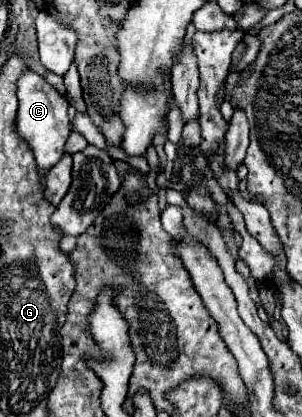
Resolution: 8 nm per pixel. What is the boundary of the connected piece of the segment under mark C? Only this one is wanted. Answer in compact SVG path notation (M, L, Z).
M28 70L18 80L18 116L16 130L30 144L36 164L42 172L48 172L64 154L64 144L72 132L72 124L68 118L68 102L66 98L54 90L44 76Z

